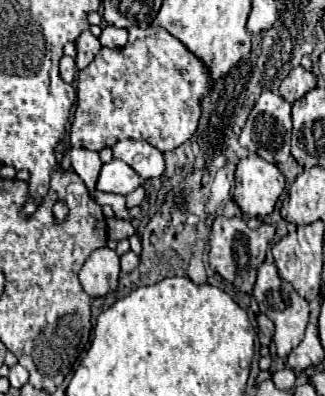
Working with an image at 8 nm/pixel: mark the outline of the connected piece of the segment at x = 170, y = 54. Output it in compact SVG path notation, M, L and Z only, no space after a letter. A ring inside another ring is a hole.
M131 27L128 41L121 49L101 49L97 57L79 71L77 81L77 109L69 131L71 147L85 147L91 151L101 151L103 147L113 147L121 139L143 139L167 153L191 139L199 123L199 99L209 89L207 67L191 53L187 47L175 39L163 27ZM93 89L129 89L129 93L93 93Z

